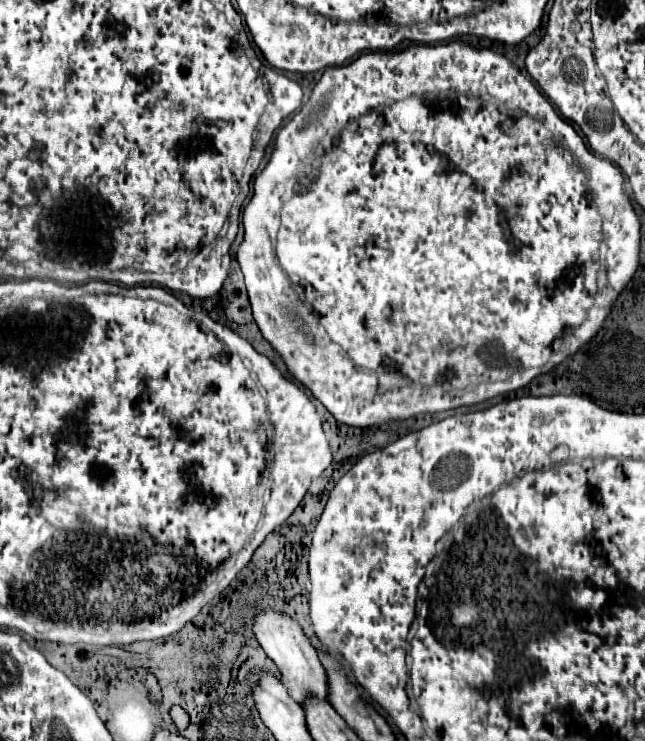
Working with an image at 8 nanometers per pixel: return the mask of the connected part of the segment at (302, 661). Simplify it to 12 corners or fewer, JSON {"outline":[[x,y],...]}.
{"outline":[[259,612],[253,632],[291,698],[329,700],[327,672],[301,626]]}

